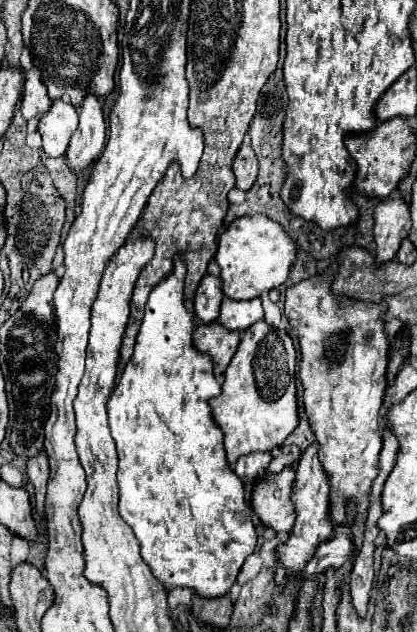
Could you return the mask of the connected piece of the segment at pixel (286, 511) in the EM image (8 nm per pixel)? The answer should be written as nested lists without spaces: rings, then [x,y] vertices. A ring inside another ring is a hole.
[[[298,446],[280,448],[280,452],[270,462],[266,476],[260,482],[256,482],[256,486],[254,486],[252,508],[258,514],[258,518],[262,520],[262,524],[266,528],[276,530],[276,532],[290,532],[292,524],[296,522],[296,508],[290,500],[290,494],[292,494],[292,484],[294,484],[294,478],[296,478],[296,470],[292,468],[292,464],[296,464],[300,460],[300,456],[302,456],[302,452],[300,452]],[[270,472],[280,472],[280,474],[270,474]]]

